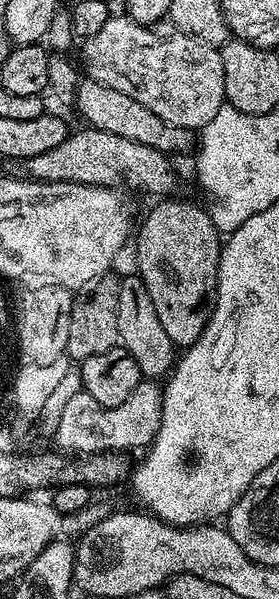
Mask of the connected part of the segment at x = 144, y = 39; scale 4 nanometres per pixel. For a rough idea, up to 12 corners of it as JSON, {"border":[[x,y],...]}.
{"border":[[111,16],[85,77],[185,130],[227,105],[221,49]]}

